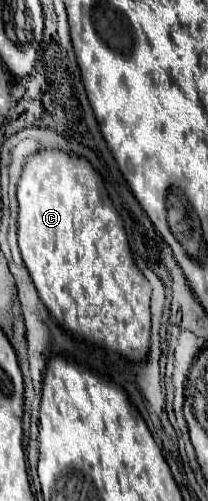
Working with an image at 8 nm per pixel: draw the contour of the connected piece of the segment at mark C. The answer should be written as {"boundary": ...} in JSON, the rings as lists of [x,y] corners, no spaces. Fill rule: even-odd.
{"boundary":[[[42,149],[28,157],[18,181],[18,243],[42,303],[64,329],[132,361],[142,361],[148,355],[150,285],[134,263],[124,221],[88,159],[68,155],[62,149]]]}

